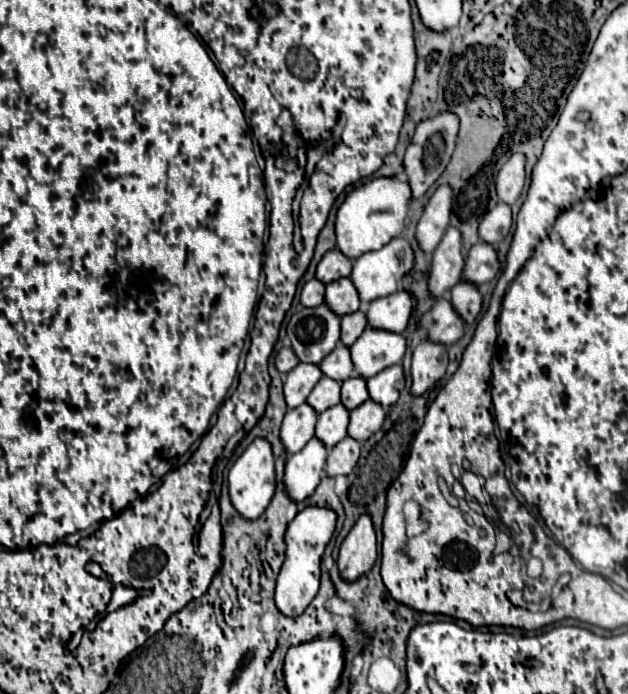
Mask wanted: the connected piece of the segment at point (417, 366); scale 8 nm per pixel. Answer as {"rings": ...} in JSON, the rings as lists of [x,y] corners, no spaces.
{"rings":[[[419,342],[413,352],[411,364],[411,396],[423,396],[437,380],[445,376],[447,370],[447,348],[431,346],[431,342]]]}

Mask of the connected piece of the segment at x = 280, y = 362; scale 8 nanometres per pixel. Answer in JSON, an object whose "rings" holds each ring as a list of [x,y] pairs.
{"rings":[[[281,348],[275,356],[275,368],[281,374],[287,374],[291,368],[295,368],[299,364],[299,360],[295,358],[295,352],[291,348]]]}

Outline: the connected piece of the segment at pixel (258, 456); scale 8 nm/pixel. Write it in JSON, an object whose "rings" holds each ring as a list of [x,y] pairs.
{"rings":[[[255,438],[249,448],[239,456],[239,460],[229,470],[229,498],[233,508],[245,520],[257,520],[265,508],[269,506],[275,492],[275,468],[273,468],[273,452],[265,438]]]}

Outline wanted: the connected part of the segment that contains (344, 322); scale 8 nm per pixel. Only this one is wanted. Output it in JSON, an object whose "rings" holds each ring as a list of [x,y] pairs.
{"rings":[[[363,312],[343,316],[341,318],[341,344],[349,348],[363,334],[365,326],[367,326],[367,320]]]}

